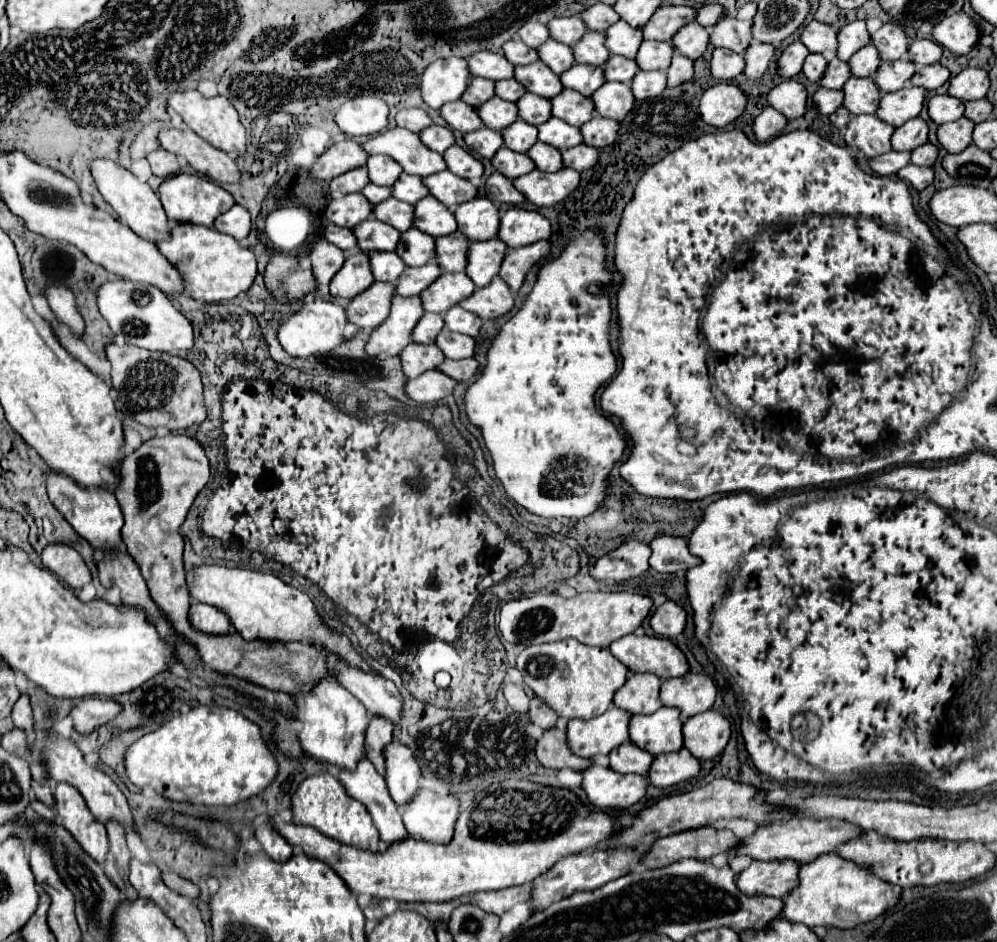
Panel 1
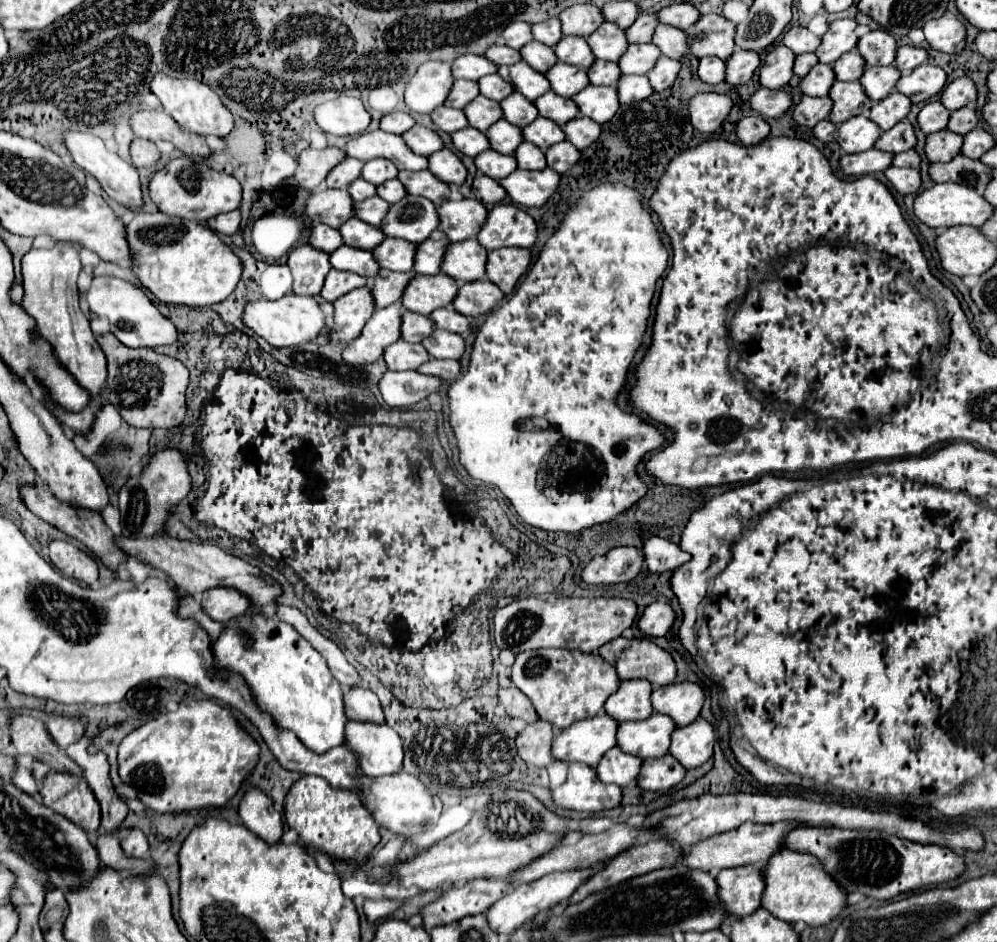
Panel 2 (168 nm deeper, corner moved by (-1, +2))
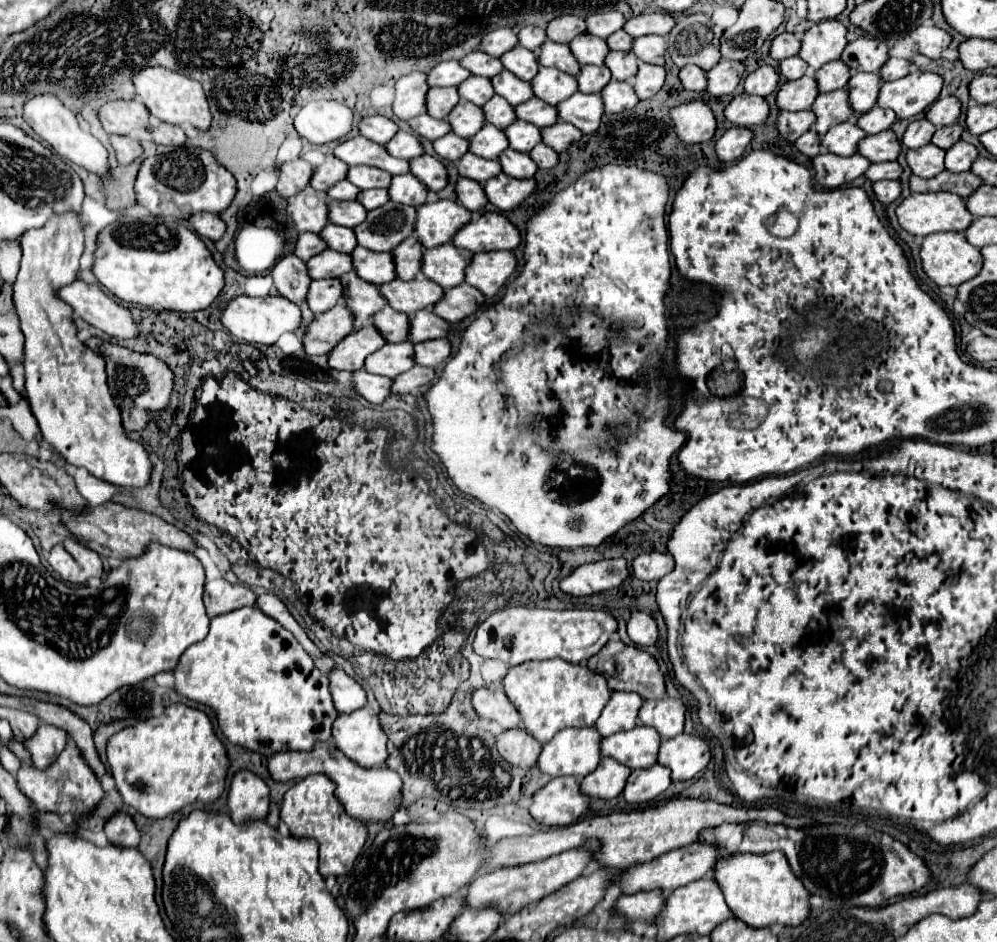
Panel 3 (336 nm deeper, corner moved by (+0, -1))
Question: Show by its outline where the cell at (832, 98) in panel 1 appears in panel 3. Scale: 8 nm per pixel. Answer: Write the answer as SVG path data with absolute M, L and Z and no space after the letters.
M812 110L800 112L782 112L778 118L778 130L790 142L796 142L804 132L808 132L816 122L816 114Z

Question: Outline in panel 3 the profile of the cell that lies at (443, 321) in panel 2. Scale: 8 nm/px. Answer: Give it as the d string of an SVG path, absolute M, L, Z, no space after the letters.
M418 310L410 318L410 340L424 342L432 338L446 338L450 326L452 324L448 320L442 320L432 310Z

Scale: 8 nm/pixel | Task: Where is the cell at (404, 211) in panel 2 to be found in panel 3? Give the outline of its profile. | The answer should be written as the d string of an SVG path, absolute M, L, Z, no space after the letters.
M388 202L380 208L370 210L366 222L362 222L362 226L356 226L354 232L360 246L376 252L390 252L414 232L414 226L414 206Z

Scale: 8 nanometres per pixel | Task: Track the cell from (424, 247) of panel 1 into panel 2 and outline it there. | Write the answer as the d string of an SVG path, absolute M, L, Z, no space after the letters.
M385 239L371 251L381 269L389 271L411 271L415 259L415 243L407 243L403 239Z

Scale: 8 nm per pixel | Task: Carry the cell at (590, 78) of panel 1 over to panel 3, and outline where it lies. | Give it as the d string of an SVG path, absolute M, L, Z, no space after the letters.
M540 68L532 80L532 88L538 98L556 106L578 90L578 80L558 68Z

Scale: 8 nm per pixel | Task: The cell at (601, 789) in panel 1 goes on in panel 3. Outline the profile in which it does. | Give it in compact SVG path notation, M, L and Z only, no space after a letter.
M558 776L534 794L530 814L540 824L566 826L590 810L590 804L592 798L580 792L574 776Z

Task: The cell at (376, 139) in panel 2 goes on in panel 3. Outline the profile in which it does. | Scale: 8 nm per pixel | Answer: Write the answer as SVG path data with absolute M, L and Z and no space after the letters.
M364 136L350 138L334 148L334 154L344 160L348 166L376 166L382 168L390 174L408 174L410 172L410 162L404 158L394 158L386 146L378 142L370 142Z

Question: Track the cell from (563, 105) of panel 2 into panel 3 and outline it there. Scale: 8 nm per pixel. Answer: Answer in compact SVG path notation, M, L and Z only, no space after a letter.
M530 98L528 102L518 104L514 110L520 120L526 120L538 128L548 128L554 122L558 122L556 106L548 106L546 102L538 100L538 98Z

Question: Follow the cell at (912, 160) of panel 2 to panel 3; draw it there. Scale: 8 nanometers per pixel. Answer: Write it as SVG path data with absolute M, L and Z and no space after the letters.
M894 160L894 162L872 164L864 176L868 176L872 182L876 182L876 180L896 180L896 178L900 178L900 174L902 174L902 166Z

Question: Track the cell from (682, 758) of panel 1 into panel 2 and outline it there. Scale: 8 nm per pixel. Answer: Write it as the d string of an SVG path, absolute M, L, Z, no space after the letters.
M667 753L657 759L647 759L641 765L637 785L645 791L667 791L679 781L683 781L683 777L685 777L683 765Z

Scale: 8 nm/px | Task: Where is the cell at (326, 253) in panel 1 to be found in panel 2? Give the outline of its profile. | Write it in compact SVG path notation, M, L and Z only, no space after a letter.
M299 245L287 257L287 265L293 275L293 293L313 297L321 291L323 281L331 269L329 255L313 249L311 245Z

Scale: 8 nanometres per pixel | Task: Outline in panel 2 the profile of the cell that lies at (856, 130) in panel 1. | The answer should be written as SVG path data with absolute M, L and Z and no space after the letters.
M851 117L837 129L837 141L845 153L861 153L875 145L881 131L865 117Z

